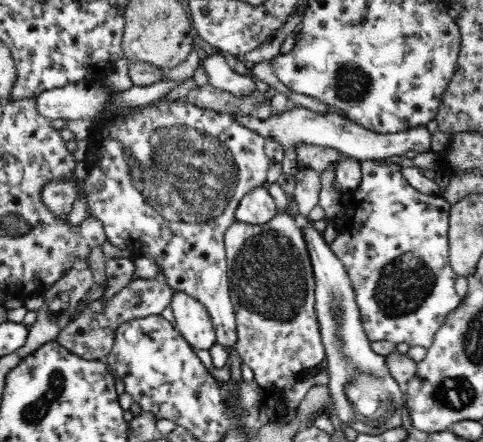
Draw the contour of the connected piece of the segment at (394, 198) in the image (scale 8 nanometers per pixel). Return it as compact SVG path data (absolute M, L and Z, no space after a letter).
M364 160L361 162L362 182L356 187L349 196L342 193L340 202L342 208L344 208L344 215L334 218L332 223L334 224L339 235L336 240L332 242L332 252L344 265L350 281L355 291L356 305L360 309L360 321L362 321L362 327L364 327L364 333L368 335L370 342L376 342L376 340L390 340L394 344L402 344L406 342L409 346L424 346L428 348L432 346L432 340L434 340L434 334L438 332L439 328L443 325L448 314L454 312L460 304L462 304L462 298L458 297L456 290L454 289L454 280L457 276L454 269L451 267L450 259L448 256L448 230L450 226L450 203L446 199L442 198L441 194L427 195L416 188L413 188L406 178L402 175L402 166L400 164L388 164L374 162L370 160Z

